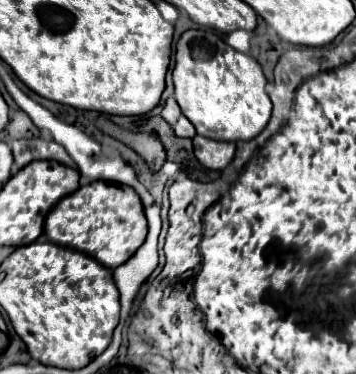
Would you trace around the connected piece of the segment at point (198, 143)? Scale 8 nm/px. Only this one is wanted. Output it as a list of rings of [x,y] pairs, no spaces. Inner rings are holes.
[[[201,135],[193,137],[193,147],[197,161],[207,169],[225,169],[235,155],[235,143],[215,141]]]

